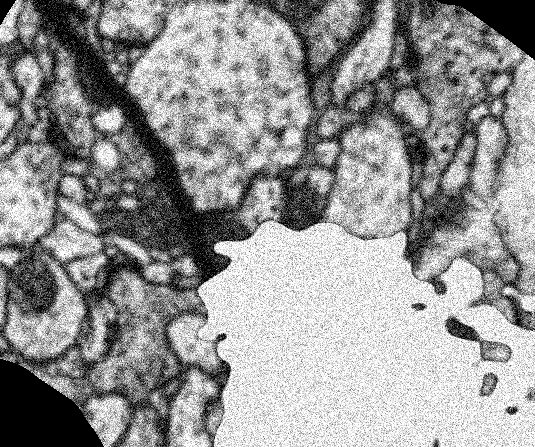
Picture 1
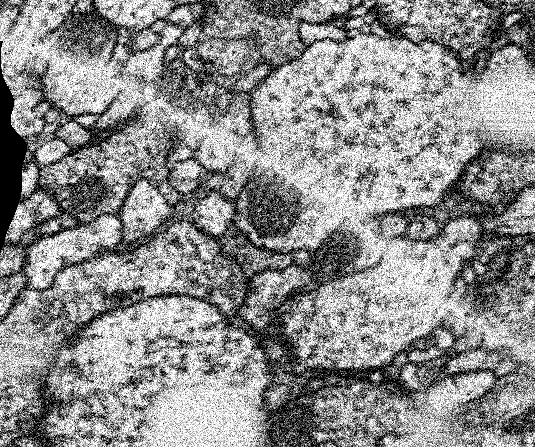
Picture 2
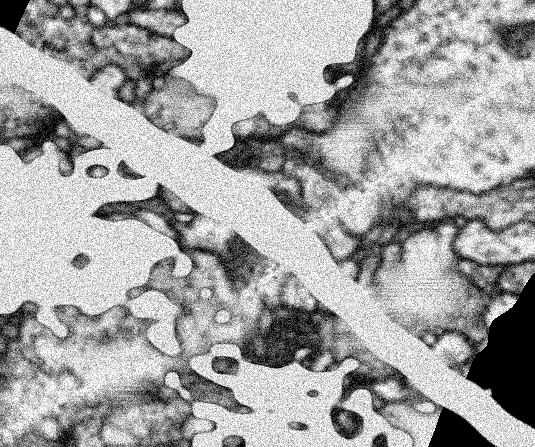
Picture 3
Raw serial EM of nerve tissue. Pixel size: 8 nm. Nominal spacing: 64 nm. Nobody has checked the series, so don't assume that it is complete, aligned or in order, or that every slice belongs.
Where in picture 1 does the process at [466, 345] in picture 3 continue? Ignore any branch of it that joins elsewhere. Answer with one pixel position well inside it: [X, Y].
[93, 347]

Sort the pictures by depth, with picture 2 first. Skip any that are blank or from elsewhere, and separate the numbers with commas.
2, 1, 3

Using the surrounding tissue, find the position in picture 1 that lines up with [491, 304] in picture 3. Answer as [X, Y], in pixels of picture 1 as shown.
[131, 399]

